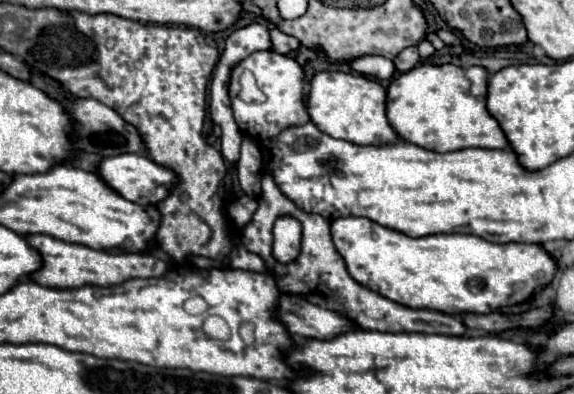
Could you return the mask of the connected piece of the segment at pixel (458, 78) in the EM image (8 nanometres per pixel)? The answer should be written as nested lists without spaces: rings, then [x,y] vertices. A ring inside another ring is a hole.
[[[418,64],[416,68],[396,74],[386,88],[386,116],[398,138],[432,152],[452,152],[462,148],[506,148],[508,142],[498,122],[486,110],[486,70],[478,66],[460,68],[454,64]]]

